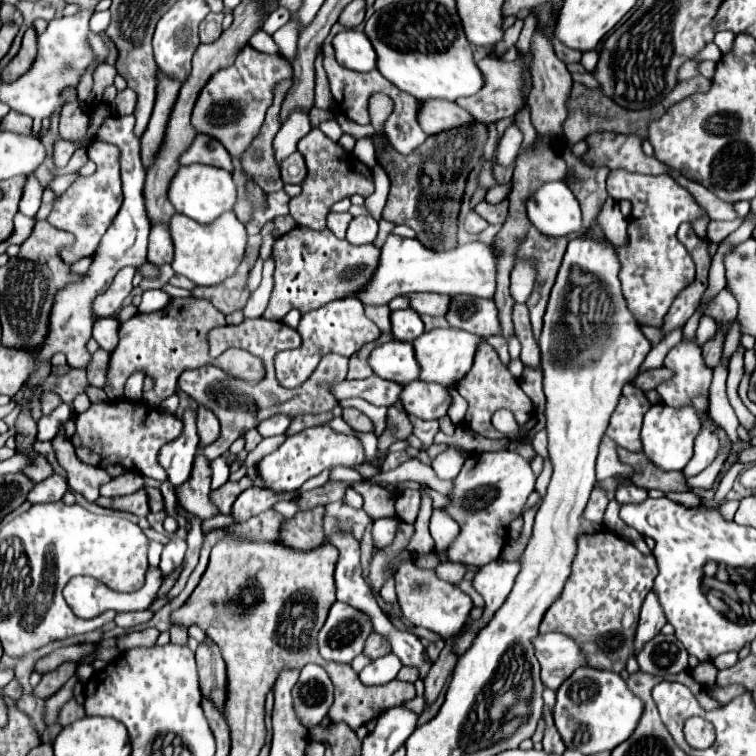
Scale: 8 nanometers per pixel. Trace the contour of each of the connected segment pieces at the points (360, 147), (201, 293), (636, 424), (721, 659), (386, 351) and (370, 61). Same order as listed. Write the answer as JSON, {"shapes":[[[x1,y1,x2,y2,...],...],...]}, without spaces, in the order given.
{"shapes":[[[360,138,360,140,356,140,356,146,354,146,352,154,354,154,362,164,366,164,368,168,374,168,374,166,378,164,378,162,376,162,376,150,374,150,372,138]],[[260,234,248,238,248,246,244,252,244,260,238,266,236,274,232,278,226,278,226,282,210,288,196,288,194,296,196,298,206,298,210,300,222,314,230,314,234,310,242,310,248,302,250,290,248,290,248,274,258,260,258,250,260,250]],[[628,384,622,390,620,402,612,414,606,436,630,452,642,452,640,428,642,418,650,406,652,404,648,402,646,394,640,388,634,388,634,384]],[[726,652,726,654,720,654,718,658,714,658,712,662,714,662,714,666,716,666,718,670,730,668,730,666,734,666,734,664,738,662,738,654,736,654,736,652]],[[390,340,386,344,378,344,370,356,368,364,384,380,392,380,398,384,410,384,418,380,418,362,414,358,412,344,400,342,400,340]],[[342,30,332,40,336,60,348,70,370,72,376,68,376,52,364,32]]]}

